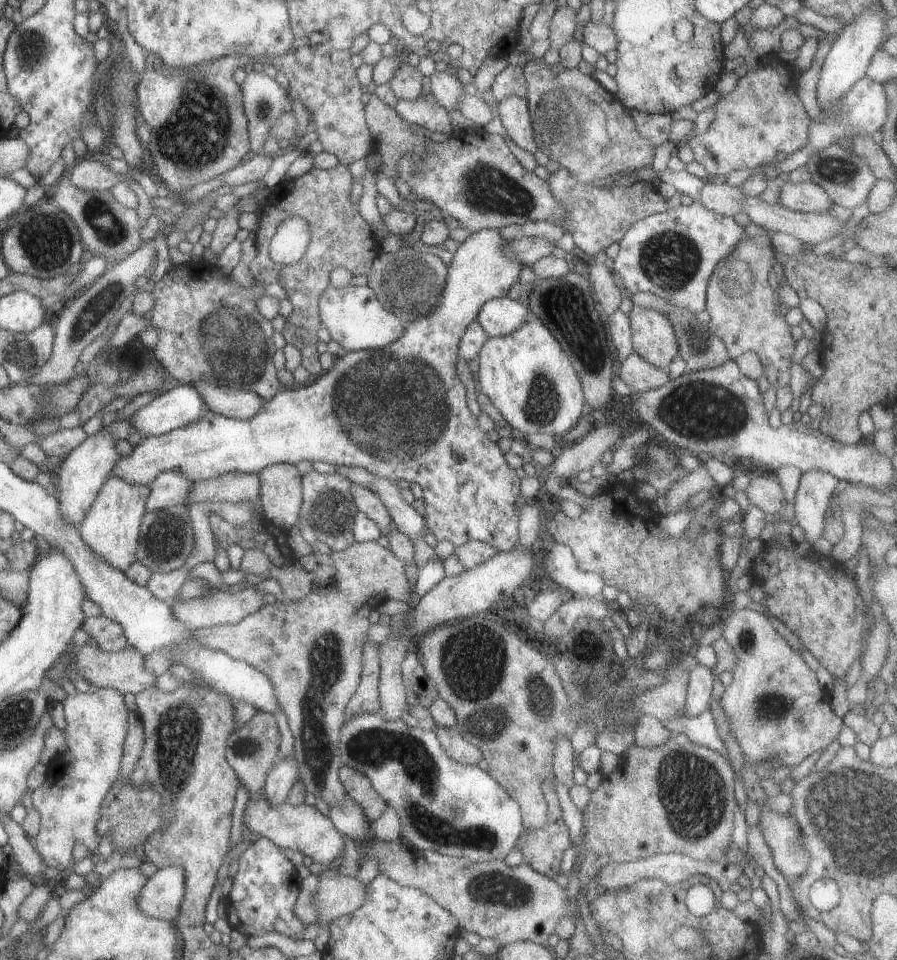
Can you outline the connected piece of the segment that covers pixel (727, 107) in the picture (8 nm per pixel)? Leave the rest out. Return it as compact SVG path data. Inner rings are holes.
M775 64L775 66L762 66L759 65L759 68L755 68L755 70L747 69L746 73L741 75L735 84L733 90L720 94L717 102L712 105L713 112L715 112L715 118L713 118L713 122L709 124L707 130L705 132L701 132L701 134L690 136L686 142L693 152L693 160L699 164L699 166L703 166L705 172L709 177L713 179L719 174L719 176L725 176L734 170L743 170L748 169L752 170L757 168L757 166L762 165L774 165L778 162L775 159L777 156L777 152L783 152L783 154L793 154L795 150L799 150L805 142L807 142L807 128L809 128L810 119L807 117L805 110L799 101L797 95L795 95L795 79L791 76L790 69L786 66L779 66L779 64Z

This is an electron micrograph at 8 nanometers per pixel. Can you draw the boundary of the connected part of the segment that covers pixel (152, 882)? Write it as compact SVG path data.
M169 865L157 869L137 894L137 908L147 918L173 922L183 898L183 868Z

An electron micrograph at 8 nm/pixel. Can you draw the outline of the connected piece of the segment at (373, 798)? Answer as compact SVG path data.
M341 765L338 772L339 782L343 785L347 798L357 802L367 821L374 821L386 809L383 798L373 790L369 779L353 768Z

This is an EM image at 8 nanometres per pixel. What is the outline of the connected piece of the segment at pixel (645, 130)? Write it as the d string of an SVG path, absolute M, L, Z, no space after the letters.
M628 110L631 112L631 120L635 124L638 136L647 140L651 148L657 148L668 140L669 128L672 120L669 114L647 114L641 111Z

